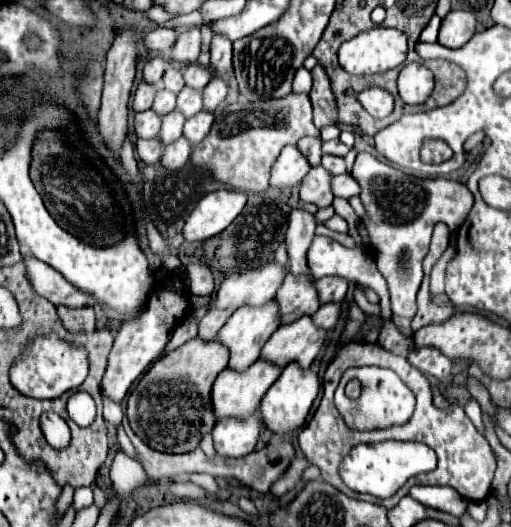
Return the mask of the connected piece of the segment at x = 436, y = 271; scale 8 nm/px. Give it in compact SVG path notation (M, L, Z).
M447 247L445 253L437 259L437 263L433 265L431 269L431 295L439 295L443 293L443 287L445 287L445 267L449 263L449 259L455 255L455 247Z

